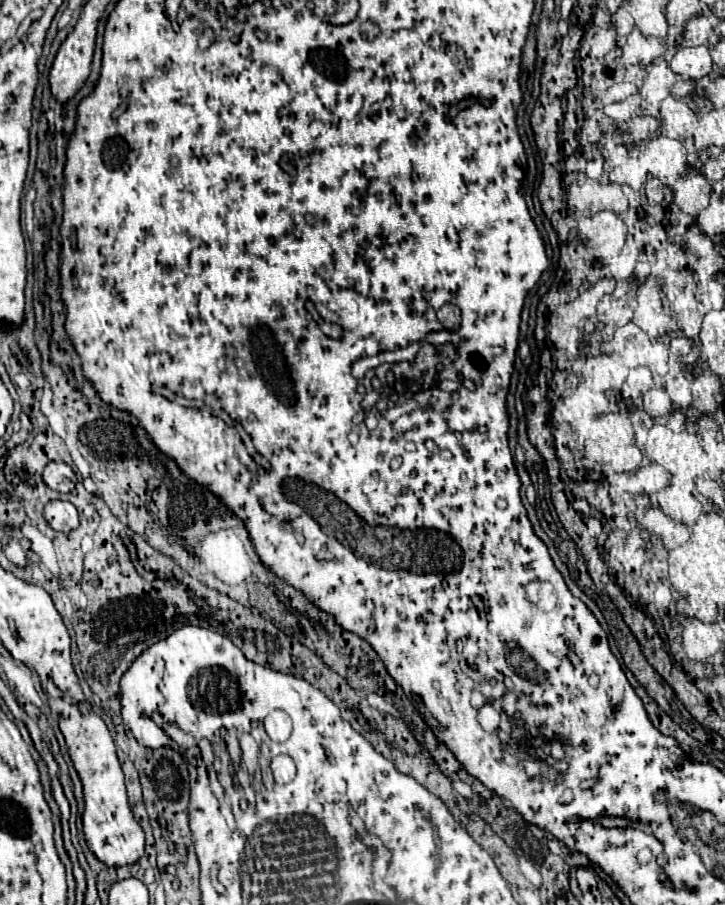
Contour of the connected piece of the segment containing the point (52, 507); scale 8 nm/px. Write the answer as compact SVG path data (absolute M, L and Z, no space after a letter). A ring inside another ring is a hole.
M50 500L44 506L44 518L58 532L70 532L78 526L78 512L68 500Z

